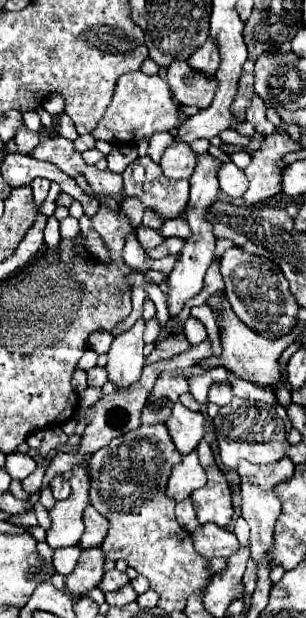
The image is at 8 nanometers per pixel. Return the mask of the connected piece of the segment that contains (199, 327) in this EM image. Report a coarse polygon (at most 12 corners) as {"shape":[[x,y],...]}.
{"shape":[[195,317],[187,319],[187,339],[199,345],[207,339],[205,325]]}

